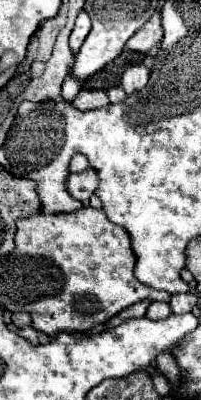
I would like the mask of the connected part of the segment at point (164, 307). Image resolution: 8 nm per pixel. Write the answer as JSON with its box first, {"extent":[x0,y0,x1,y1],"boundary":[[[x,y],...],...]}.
{"extent":[145,302,171,320],"boundary":[[[153,302],[153,304],[149,306],[149,310],[147,310],[145,316],[149,316],[151,320],[163,320],[163,318],[167,318],[169,314],[171,314],[171,310],[169,310],[169,304],[167,304],[167,302]]]}

